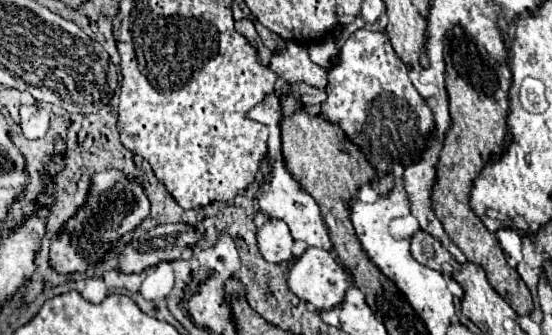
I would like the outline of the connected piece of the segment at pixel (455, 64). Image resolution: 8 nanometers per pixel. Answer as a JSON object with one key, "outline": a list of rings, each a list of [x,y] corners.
{"outline":[[[460,25],[452,27],[444,35],[444,59],[452,127],[446,131],[446,139],[436,165],[432,209],[444,225],[444,231],[448,233],[450,241],[458,245],[458,249],[466,255],[468,261],[478,263],[486,271],[490,285],[504,297],[504,301],[518,315],[528,315],[532,311],[532,295],[526,283],[520,279],[516,269],[508,265],[496,235],[484,227],[484,223],[472,213],[468,205],[472,181],[478,177],[488,157],[500,151],[500,145],[504,141],[510,79],[506,75],[506,69],[500,67],[498,61],[490,57],[488,51],[482,45],[478,45],[478,41],[472,35],[466,33],[466,29],[460,29]]]}

